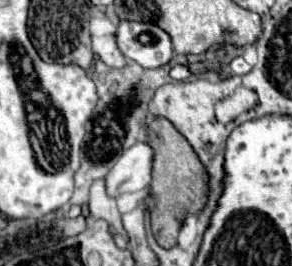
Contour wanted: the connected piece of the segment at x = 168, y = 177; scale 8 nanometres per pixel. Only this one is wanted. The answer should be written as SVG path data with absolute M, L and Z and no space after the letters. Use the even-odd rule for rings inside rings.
M163 118L153 120L151 124L151 140L149 144L155 150L153 158L153 182L151 182L151 196L157 200L157 206L151 210L151 230L155 240L161 248L169 250L177 246L177 236L183 226L183 220L189 214L199 214L209 198L209 174L201 164L197 152L185 140L177 128Z

